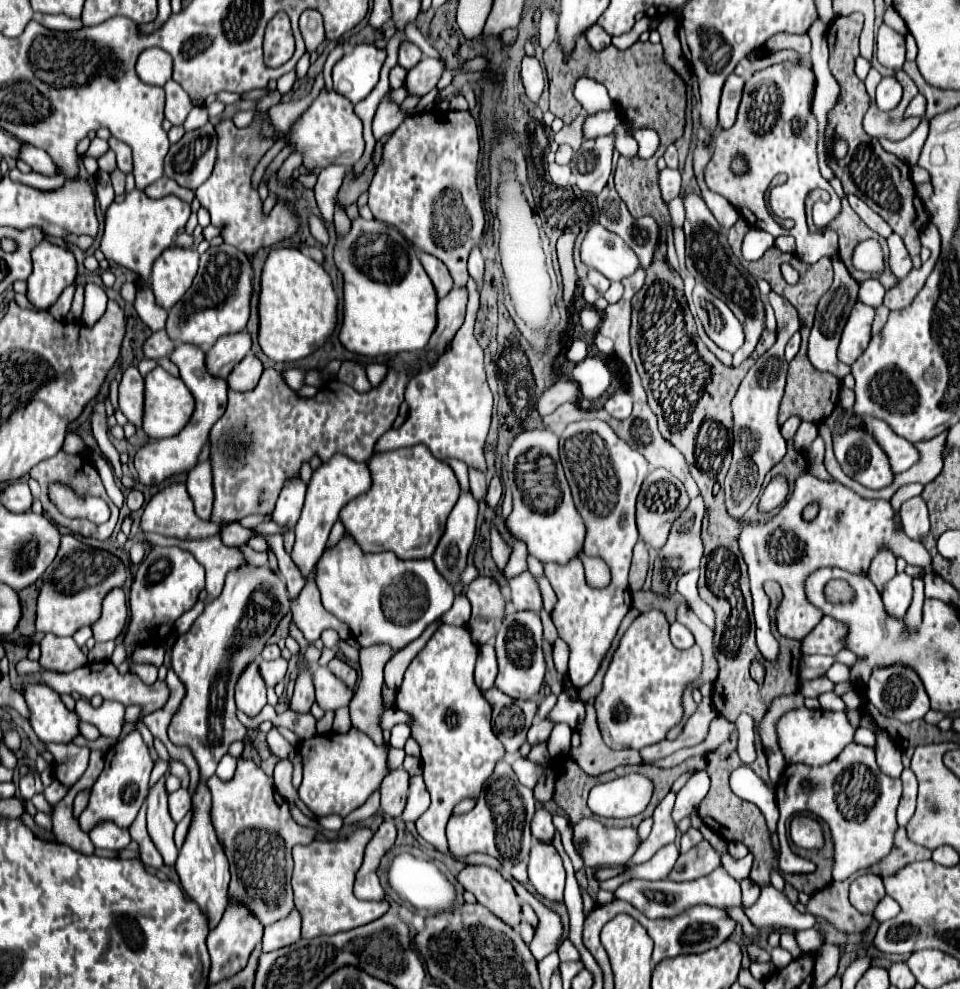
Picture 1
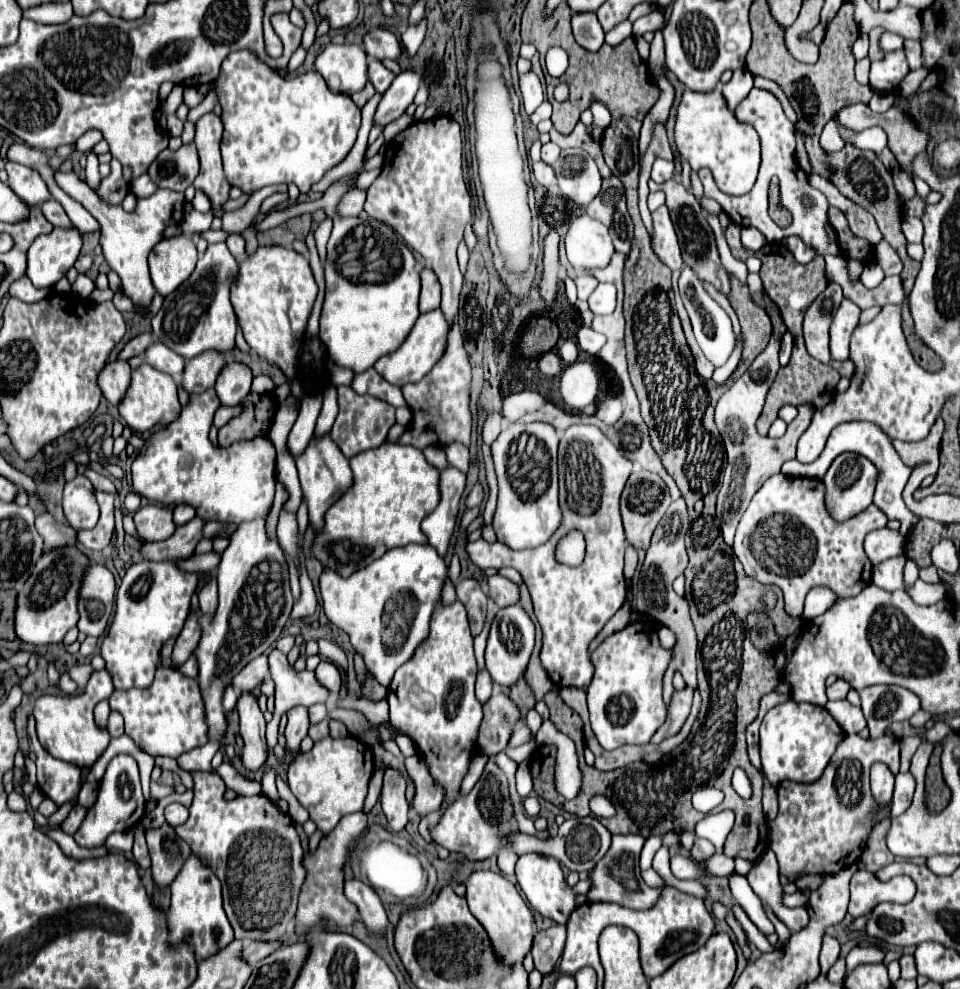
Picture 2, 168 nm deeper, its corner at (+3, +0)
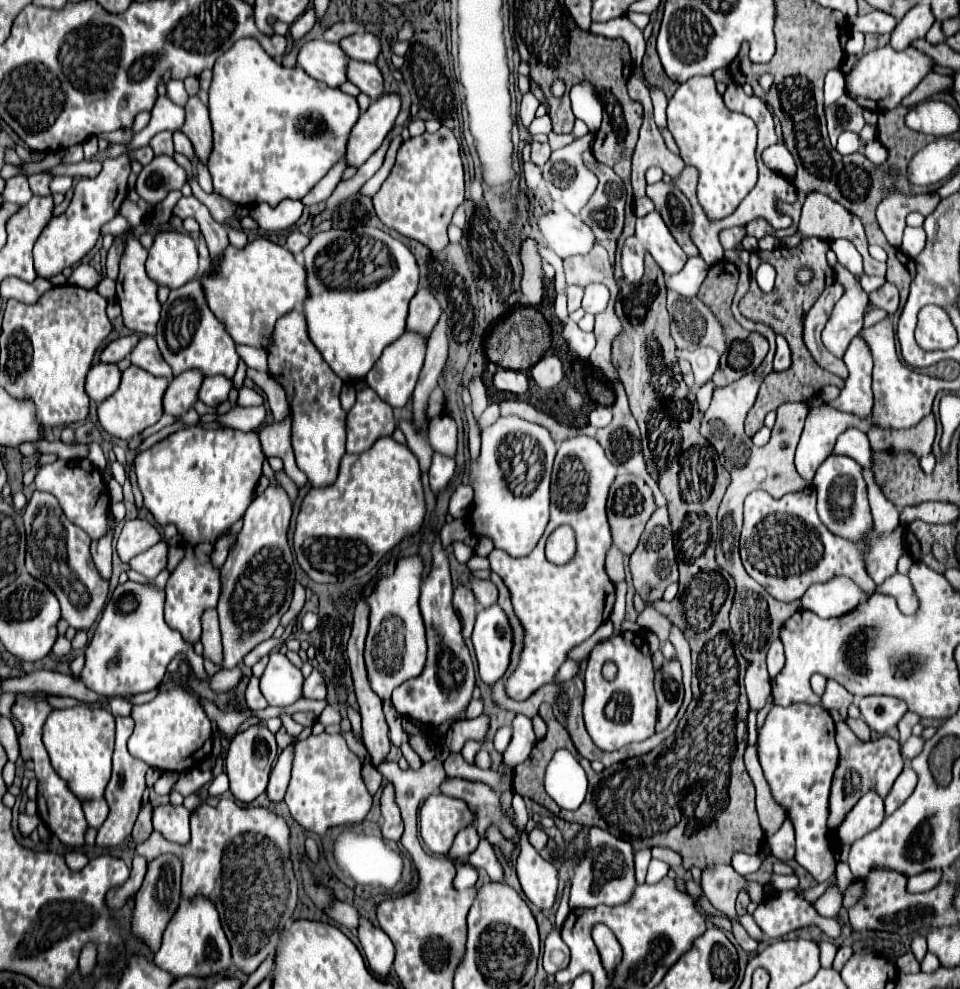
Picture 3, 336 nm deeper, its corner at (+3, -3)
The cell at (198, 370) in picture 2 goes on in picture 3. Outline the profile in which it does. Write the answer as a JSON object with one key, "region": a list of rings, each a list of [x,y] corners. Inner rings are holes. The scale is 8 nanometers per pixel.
{"region":[[[196,371],[180,373],[178,377],[174,377],[162,399],[164,413],[174,415],[174,417],[186,415],[188,409],[196,403],[196,393],[200,389],[202,379],[204,377],[200,377],[200,373],[196,373]]]}

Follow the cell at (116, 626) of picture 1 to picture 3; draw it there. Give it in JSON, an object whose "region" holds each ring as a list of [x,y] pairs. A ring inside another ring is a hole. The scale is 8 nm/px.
{"region":[[[34,491],[24,507],[24,527],[26,527],[26,569],[38,581],[44,581],[56,599],[60,601],[62,619],[74,629],[90,629],[104,609],[108,595],[108,581],[100,577],[90,557],[92,539],[72,521],[64,517],[56,497],[52,493]]]}

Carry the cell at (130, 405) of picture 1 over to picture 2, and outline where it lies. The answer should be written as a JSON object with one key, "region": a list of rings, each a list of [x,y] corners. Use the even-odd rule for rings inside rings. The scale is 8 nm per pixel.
{"region":[[[118,360],[118,362],[106,364],[106,368],[98,376],[98,384],[110,404],[114,406],[120,404],[120,398],[124,398],[130,378],[132,378],[132,368],[128,362]]]}

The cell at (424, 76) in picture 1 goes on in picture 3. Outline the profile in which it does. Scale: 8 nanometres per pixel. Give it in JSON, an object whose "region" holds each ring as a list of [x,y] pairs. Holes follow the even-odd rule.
{"region":[[[384,95],[370,103],[368,111],[360,115],[348,137],[344,161],[348,167],[360,167],[384,141],[400,113],[398,95]]]}

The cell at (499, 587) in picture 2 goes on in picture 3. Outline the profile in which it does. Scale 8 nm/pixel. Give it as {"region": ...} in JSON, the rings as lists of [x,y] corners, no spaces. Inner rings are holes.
{"region":[[[472,579],[470,581],[470,589],[476,597],[476,603],[478,607],[488,607],[488,605],[494,605],[496,599],[498,599],[498,591],[496,591],[496,585],[488,579]]]}

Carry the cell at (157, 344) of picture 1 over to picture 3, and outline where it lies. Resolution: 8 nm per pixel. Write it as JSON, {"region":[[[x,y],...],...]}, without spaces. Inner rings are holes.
{"region":[[[132,333],[128,337],[120,337],[120,339],[116,339],[116,341],[112,341],[112,343],[106,345],[106,349],[100,353],[100,361],[118,363],[120,359],[124,359],[124,357],[130,355],[130,351],[132,351],[132,347],[136,343],[138,343],[138,335],[136,333]]]}

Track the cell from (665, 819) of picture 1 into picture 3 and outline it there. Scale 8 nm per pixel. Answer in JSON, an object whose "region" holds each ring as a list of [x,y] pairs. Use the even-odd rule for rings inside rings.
{"region":[[[642,849],[634,855],[634,871],[636,871],[636,883],[644,883],[646,869],[650,863],[650,849]]]}

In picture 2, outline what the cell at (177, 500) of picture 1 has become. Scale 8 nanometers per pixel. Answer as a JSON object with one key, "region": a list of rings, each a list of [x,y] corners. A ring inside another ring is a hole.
{"region":[[[148,504],[142,506],[134,514],[136,530],[146,542],[158,542],[166,540],[174,534],[176,524],[172,520],[172,510],[164,504]]]}

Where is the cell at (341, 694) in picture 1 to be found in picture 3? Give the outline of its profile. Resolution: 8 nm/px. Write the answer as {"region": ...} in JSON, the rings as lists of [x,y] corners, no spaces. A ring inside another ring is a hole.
{"region":[[[280,651],[270,653],[270,661],[260,677],[260,691],[268,705],[292,705],[302,697],[302,673]]]}

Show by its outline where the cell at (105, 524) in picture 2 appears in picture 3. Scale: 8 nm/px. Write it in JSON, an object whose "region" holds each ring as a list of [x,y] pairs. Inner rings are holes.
{"region":[[[114,529],[110,531],[108,537],[94,541],[92,547],[90,547],[92,561],[106,581],[110,581],[110,577],[112,577],[112,533],[114,533]]]}

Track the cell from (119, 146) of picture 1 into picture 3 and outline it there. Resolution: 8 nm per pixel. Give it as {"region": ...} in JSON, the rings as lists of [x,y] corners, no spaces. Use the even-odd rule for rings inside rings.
{"region":[[[120,155],[118,159],[106,159],[98,177],[80,179],[74,187],[74,197],[68,209],[54,215],[44,227],[42,235],[34,245],[34,267],[38,277],[52,277],[62,273],[62,269],[78,263],[98,241],[100,229],[118,215],[122,201],[126,199],[126,181],[130,175],[130,157]]]}

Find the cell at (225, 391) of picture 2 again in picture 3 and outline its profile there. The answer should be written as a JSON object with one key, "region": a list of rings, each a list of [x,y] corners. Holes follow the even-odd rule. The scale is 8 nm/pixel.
{"region":[[[206,377],[200,385],[198,401],[202,401],[208,407],[218,407],[222,401],[228,399],[232,387],[232,381],[228,381],[226,377]]]}

